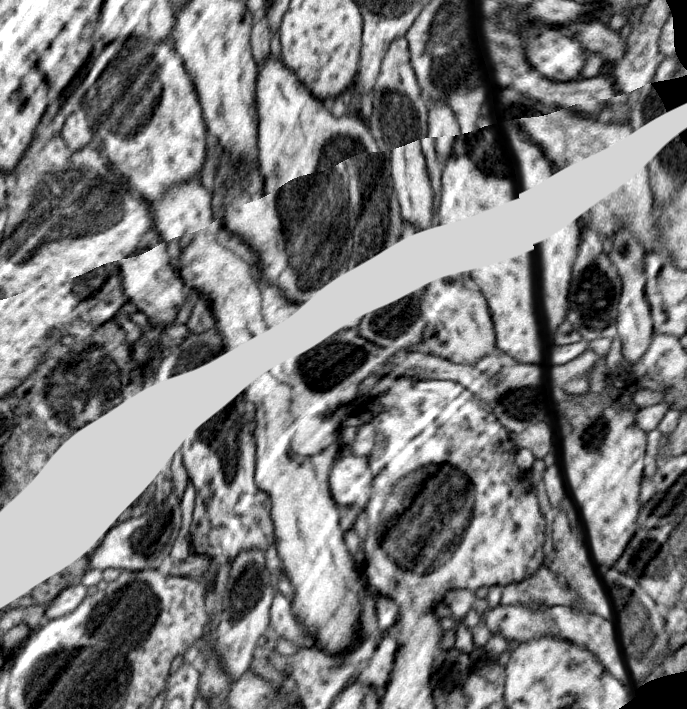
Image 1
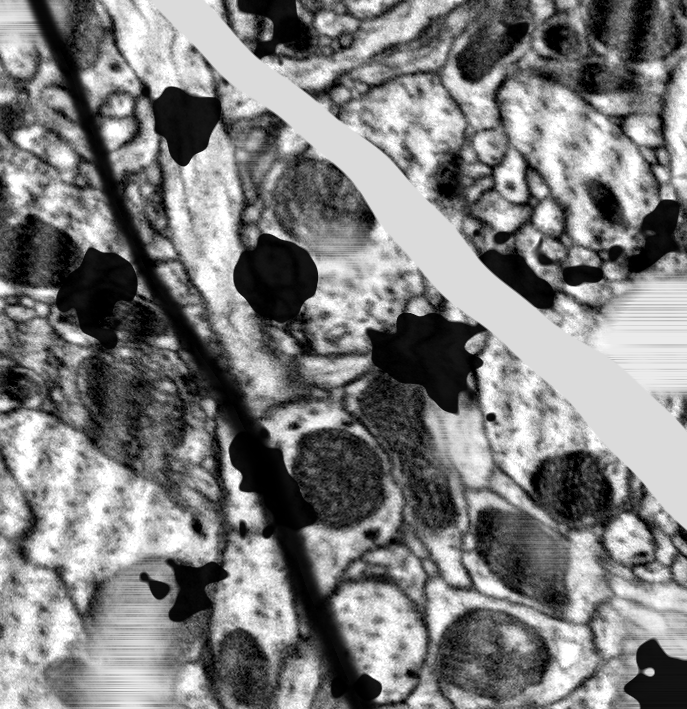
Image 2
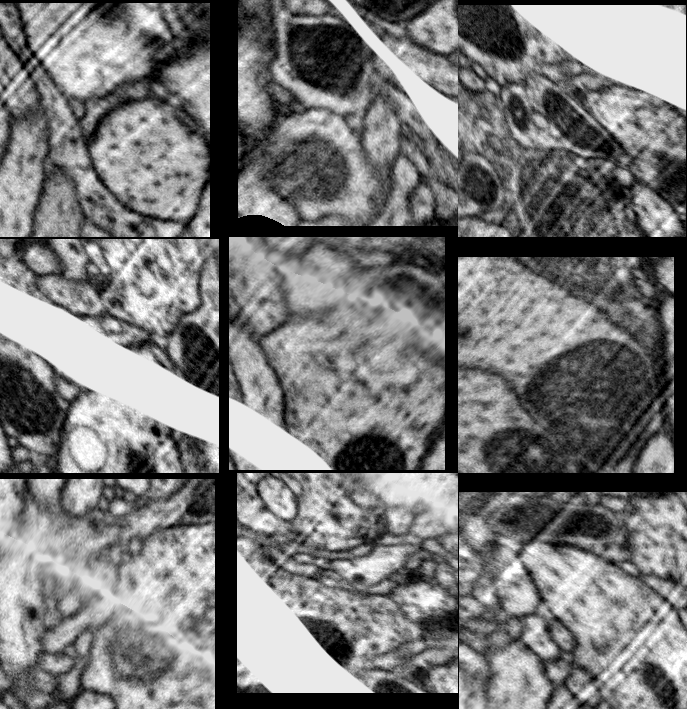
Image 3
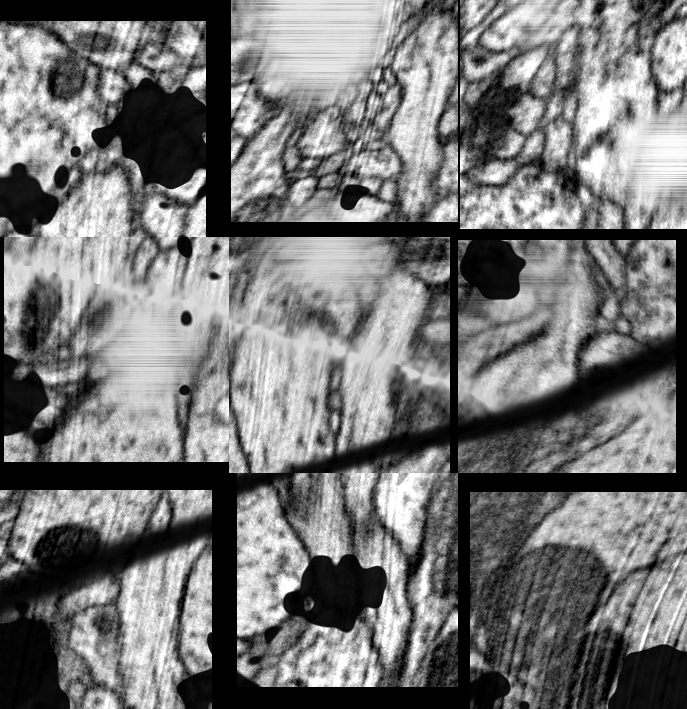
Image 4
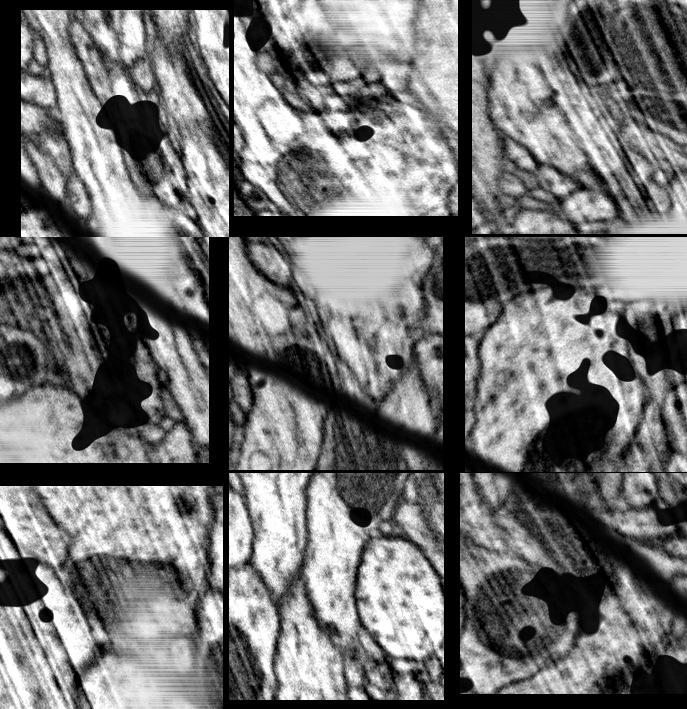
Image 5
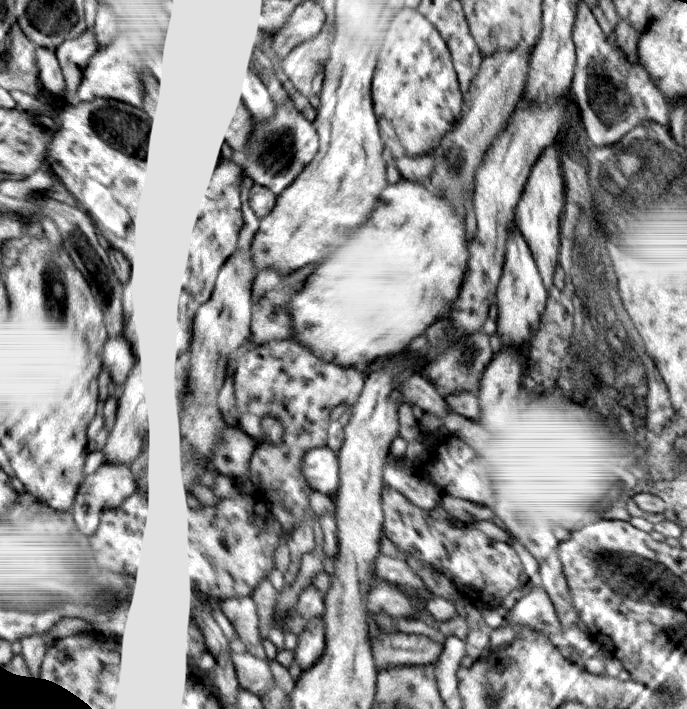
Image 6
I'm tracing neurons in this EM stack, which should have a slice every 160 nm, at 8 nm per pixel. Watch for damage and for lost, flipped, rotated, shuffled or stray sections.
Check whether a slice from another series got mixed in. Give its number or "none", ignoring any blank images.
none

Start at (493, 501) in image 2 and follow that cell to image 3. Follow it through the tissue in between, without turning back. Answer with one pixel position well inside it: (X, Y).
(328, 66)

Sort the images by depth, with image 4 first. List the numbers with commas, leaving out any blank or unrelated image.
4, 6, 3, 2, 1, 5

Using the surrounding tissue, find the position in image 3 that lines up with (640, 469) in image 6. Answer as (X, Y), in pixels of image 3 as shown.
(512, 159)

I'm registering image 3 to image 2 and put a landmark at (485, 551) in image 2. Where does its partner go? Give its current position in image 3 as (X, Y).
(298, 68)

